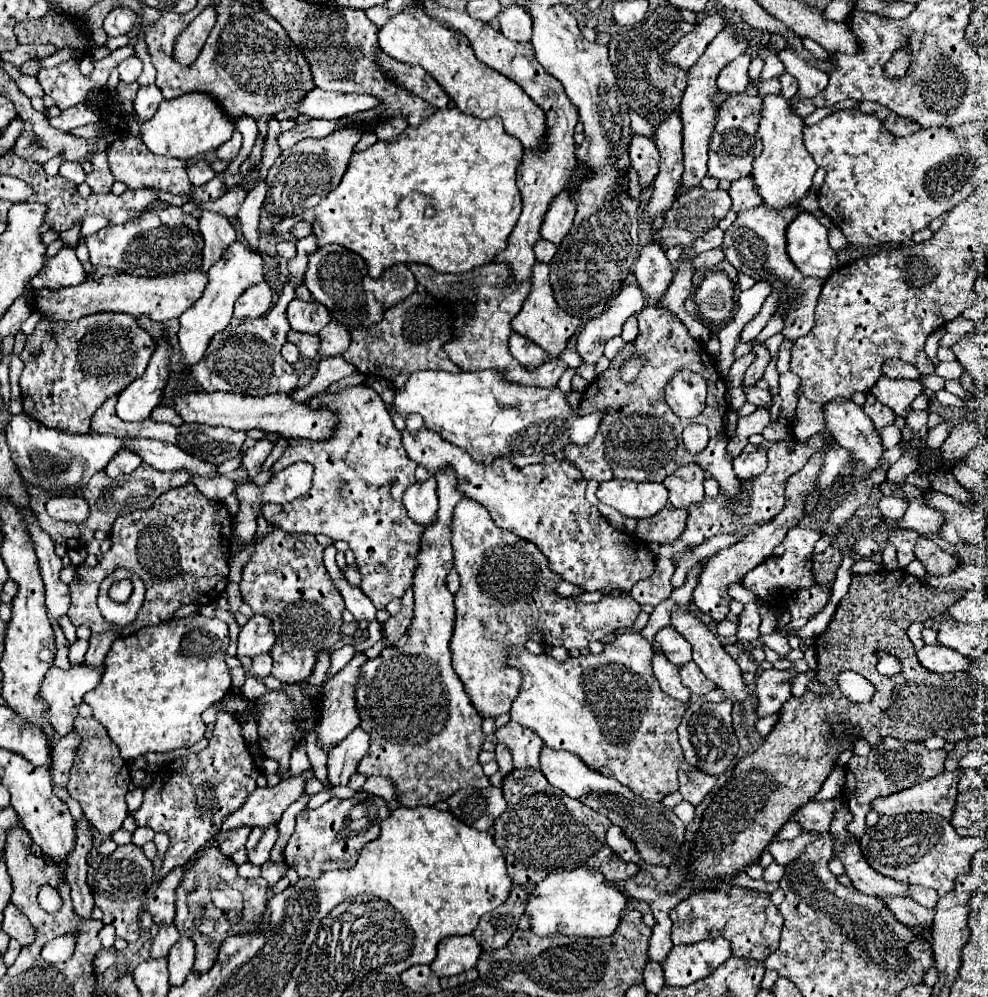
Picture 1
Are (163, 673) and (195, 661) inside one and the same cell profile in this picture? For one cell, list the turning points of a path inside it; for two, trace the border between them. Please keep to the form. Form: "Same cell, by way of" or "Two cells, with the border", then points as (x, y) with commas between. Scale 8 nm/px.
Same cell, by way of (178, 664)

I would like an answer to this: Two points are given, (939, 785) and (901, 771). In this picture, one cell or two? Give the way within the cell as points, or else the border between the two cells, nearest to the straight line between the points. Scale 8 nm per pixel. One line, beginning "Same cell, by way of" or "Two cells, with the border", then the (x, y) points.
Two cells, with the border (871, 811), (872, 800), (907, 790), (916, 784), (931, 780), (934, 776), (945, 771)

